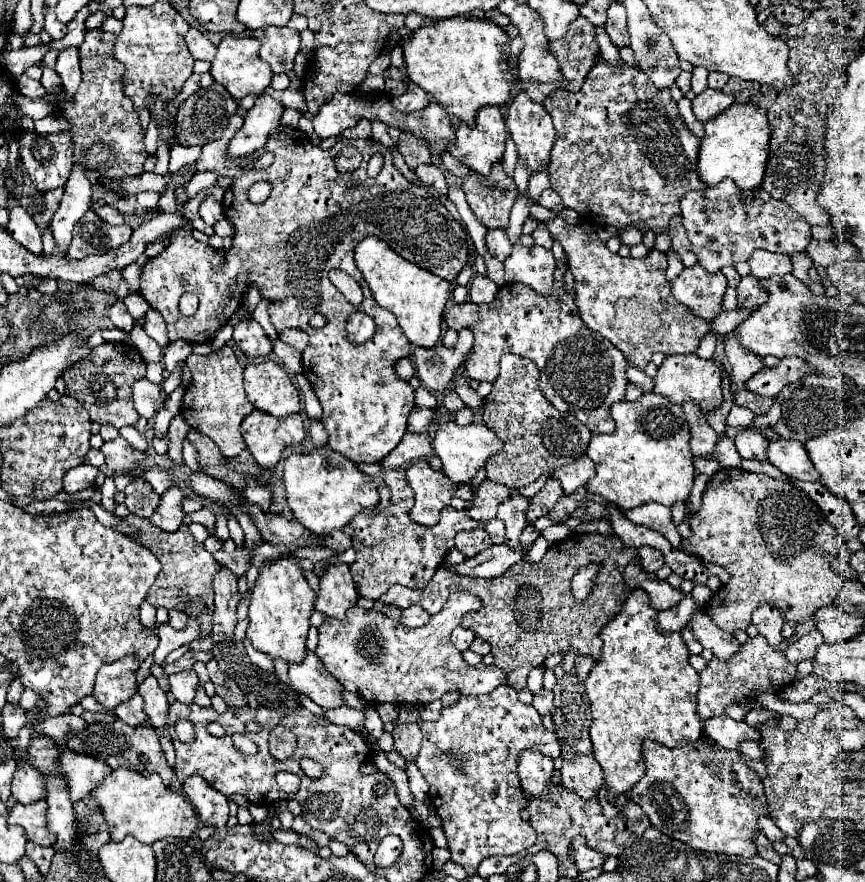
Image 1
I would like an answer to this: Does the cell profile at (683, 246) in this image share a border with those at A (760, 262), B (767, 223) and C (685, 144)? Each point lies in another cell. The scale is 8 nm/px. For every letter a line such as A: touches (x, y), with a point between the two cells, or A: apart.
A: apart
B: touches (688, 238)
C: touches (670, 222)

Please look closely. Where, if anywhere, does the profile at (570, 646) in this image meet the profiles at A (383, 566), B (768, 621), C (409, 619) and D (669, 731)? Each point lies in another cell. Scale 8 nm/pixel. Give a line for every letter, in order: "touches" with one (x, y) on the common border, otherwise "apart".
A: touches (417, 589)
B: apart
C: touches (419, 606)
D: touches (607, 624)

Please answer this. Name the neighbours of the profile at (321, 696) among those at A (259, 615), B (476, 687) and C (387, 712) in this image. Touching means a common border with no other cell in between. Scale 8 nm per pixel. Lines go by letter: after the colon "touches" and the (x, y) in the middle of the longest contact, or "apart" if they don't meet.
A: touches (299, 662)
B: touches (326, 668)
C: apart

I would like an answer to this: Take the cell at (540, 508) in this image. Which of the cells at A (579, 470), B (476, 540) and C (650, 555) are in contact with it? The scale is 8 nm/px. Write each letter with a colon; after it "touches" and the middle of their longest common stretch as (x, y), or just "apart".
A: touches (560, 483)
B: apart
C: apart

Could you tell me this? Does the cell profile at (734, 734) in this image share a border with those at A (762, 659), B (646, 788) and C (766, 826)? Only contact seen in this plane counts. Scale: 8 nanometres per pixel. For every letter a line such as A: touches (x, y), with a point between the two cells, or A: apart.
A: touches (713, 717)
B: touches (719, 745)
C: apart

